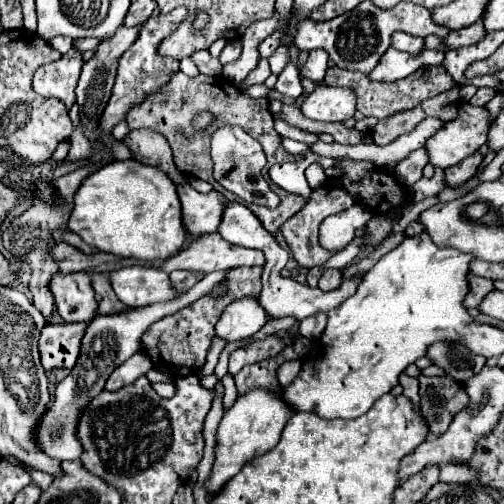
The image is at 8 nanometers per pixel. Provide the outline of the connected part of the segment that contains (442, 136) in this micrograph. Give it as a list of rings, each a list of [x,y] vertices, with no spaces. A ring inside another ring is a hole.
[[[464,102],[458,118],[448,122],[442,130],[426,140],[424,148],[430,164],[438,168],[450,168],[462,162],[486,142],[488,128],[490,122],[486,110],[468,106],[468,102]]]

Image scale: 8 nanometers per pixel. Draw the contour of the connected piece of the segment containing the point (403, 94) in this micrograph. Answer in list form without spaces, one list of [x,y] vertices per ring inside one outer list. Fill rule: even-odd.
[[[330,64],[328,72],[326,72],[326,78],[324,78],[324,84],[352,88],[356,92],[356,98],[358,98],[358,110],[364,116],[374,116],[374,118],[382,120],[382,118],[388,118],[388,116],[392,116],[396,112],[410,110],[410,108],[418,106],[422,100],[426,100],[426,98],[432,98],[436,94],[442,94],[442,92],[450,90],[456,82],[452,80],[452,76],[442,66],[424,66],[424,68],[418,68],[414,74],[406,76],[402,80],[396,80],[396,82],[372,82],[362,72],[346,72],[346,70],[334,68]]]

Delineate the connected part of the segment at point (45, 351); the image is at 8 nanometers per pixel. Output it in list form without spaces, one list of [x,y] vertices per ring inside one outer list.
[[[46,324],[40,332],[38,350],[46,372],[56,368],[72,370],[80,352],[80,340],[86,324]]]

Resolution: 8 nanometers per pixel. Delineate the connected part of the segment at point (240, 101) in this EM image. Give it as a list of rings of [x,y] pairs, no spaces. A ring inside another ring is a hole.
[[[174,72],[170,76],[170,82],[166,82],[160,90],[152,92],[150,96],[146,96],[142,102],[134,104],[128,114],[126,114],[126,124],[130,130],[134,128],[150,128],[158,134],[162,134],[170,148],[172,148],[172,154],[174,154],[174,164],[180,172],[188,174],[188,176],[194,176],[194,178],[200,178],[200,180],[206,180],[210,182],[216,190],[218,190],[218,182],[214,180],[212,176],[212,160],[210,160],[210,134],[220,128],[220,126],[226,126],[226,124],[236,124],[240,128],[244,128],[244,132],[248,132],[252,138],[256,138],[264,152],[266,152],[265,167],[262,170],[262,176],[270,184],[272,192],[278,194],[280,198],[280,204],[276,208],[264,208],[264,206],[250,206],[250,210],[262,220],[262,224],[266,228],[270,228],[270,232],[274,232],[276,228],[280,228],[288,218],[292,218],[300,208],[302,208],[302,200],[284,192],[282,188],[274,186],[272,180],[268,175],[268,170],[272,164],[278,164],[278,162],[284,162],[284,160],[300,160],[302,154],[290,154],[284,144],[282,144],[282,136],[274,130],[274,120],[272,120],[272,114],[270,114],[270,106],[268,106],[268,98],[256,98],[252,100],[250,96],[246,96],[238,86],[230,84],[224,76],[206,76],[206,74],[200,74],[196,78],[190,78],[186,76],[184,72]],[[200,112],[210,112],[214,116],[214,122],[204,128],[204,130],[196,130],[192,120],[196,114]]]

